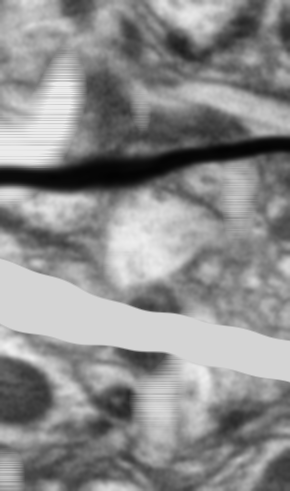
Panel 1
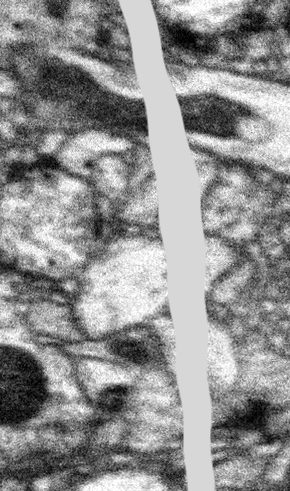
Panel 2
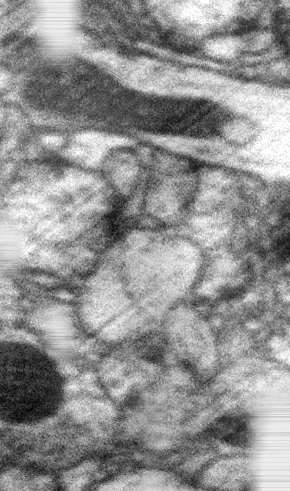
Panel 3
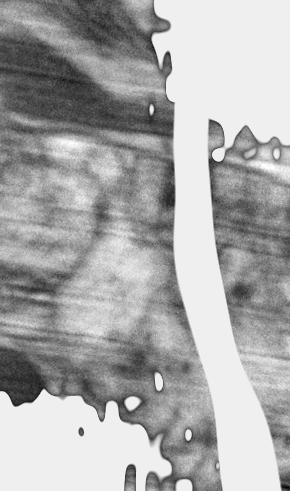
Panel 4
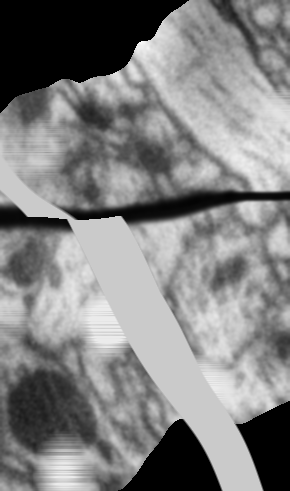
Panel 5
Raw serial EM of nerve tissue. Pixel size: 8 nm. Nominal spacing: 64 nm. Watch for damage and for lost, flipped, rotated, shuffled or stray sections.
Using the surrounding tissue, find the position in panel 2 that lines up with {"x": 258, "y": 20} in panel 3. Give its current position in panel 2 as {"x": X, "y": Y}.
{"x": 272, "y": 18}

